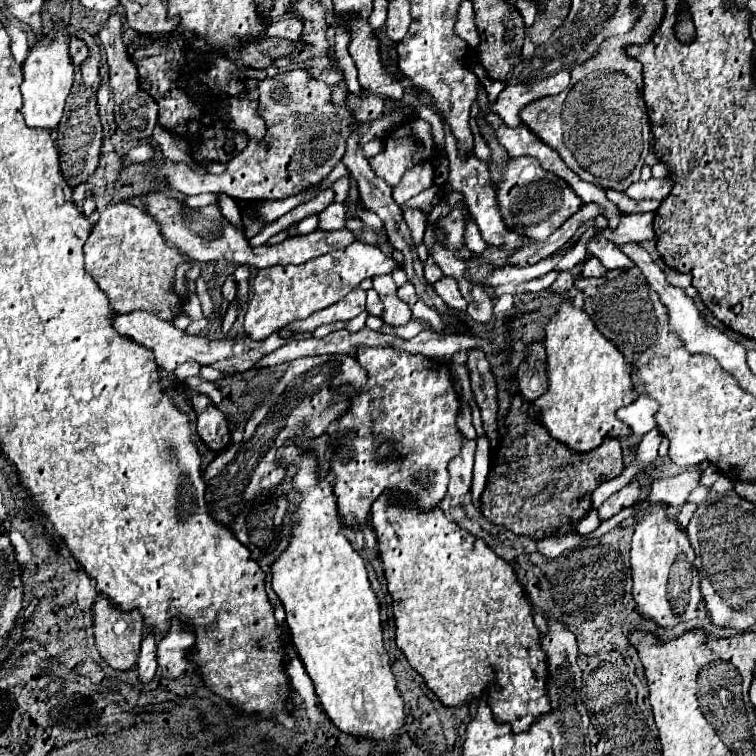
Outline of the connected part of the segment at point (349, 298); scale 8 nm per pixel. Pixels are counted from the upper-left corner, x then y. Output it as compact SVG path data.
M355 288L341 302L337 302L337 304L325 308L325 310L319 310L319 312L311 314L305 320L291 322L283 330L279 330L279 336L289 338L293 334L309 334L321 324L331 324L331 322L337 322L337 320L351 320L351 318L359 316L365 310L365 296L367 296L365 290Z

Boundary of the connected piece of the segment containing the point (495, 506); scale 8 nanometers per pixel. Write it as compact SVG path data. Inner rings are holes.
M513 396L511 410L507 416L507 434L499 444L499 450L491 454L491 470L487 476L487 486L483 492L483 516L491 520L493 524L505 526L513 534L525 534L535 536L537 540L545 536L563 536L567 532L573 532L573 526L589 512L591 508L591 494L601 484L601 474L605 478L615 478L623 472L623 454L621 444L617 440L617 452L587 452L587 454L575 454L561 442L553 440L547 430L537 424L533 418L529 418L529 404L521 402L521 396ZM547 512L561 512L559 526L551 528L547 526Z

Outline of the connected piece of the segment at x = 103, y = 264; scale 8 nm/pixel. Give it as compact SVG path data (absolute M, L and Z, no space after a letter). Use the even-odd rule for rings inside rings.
M121 202L115 206L107 206L101 212L99 222L93 226L91 236L85 244L85 266L87 272L95 278L99 288L107 294L111 308L115 312L131 312L131 310L151 310L155 314L163 314L163 318L173 320L173 312L181 310L187 300L187 278L185 272L191 266L175 246L163 242L159 224L141 208Z

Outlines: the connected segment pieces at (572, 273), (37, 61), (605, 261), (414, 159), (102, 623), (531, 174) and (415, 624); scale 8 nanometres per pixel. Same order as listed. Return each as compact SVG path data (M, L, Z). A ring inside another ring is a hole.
M577 264L573 270L561 272L561 274L557 276L557 280L549 286L551 294L563 294L563 292L571 290L571 288L573 288L573 282L575 282L575 276L581 272L581 266L583 266L583 264Z
M63 2L63 18L55 24L57 28L57 36L49 46L35 46L29 50L27 60L23 62L23 84L21 84L21 92L23 92L23 116L25 116L25 124L29 128L45 128L45 130L57 130L63 108L65 108L65 100L71 92L73 86L73 74L75 68L71 66L71 58L69 58L69 44L67 44L67 20L69 20L69 2Z
M597 232L597 236L595 236L593 240L589 240L587 250L589 250L591 256L599 258L601 264L603 264L605 268L609 268L609 270L633 266L633 262L631 262L611 240L607 240L605 236L601 236L599 232Z
M415 118L411 124L405 124L385 136L385 148L381 154L369 160L373 172L387 180L389 186L395 186L403 172L413 164L423 162L435 154L435 144L431 136L429 122Z
M99 594L93 606L93 632L95 632L95 646L101 658L107 662L107 666L119 672L137 666L137 654L143 640L143 618L137 612L121 612L105 596Z
M531 156L507 158L507 168L503 170L499 180L497 200L505 226L537 242L549 238L557 228L563 226L565 220L569 220L581 208L577 194L567 184L563 184L559 176L543 170L539 160Z
M391 494L377 498L371 508L371 522L393 598L397 648L405 654L409 666L423 676L443 706L463 706L471 700L481 700L485 694L499 724L511 724L515 734L527 732L539 716L551 712L545 688L549 668L547 654L541 648L541 634L533 622L531 604L515 570L481 538L449 522L441 510L419 514L407 502L389 498Z

